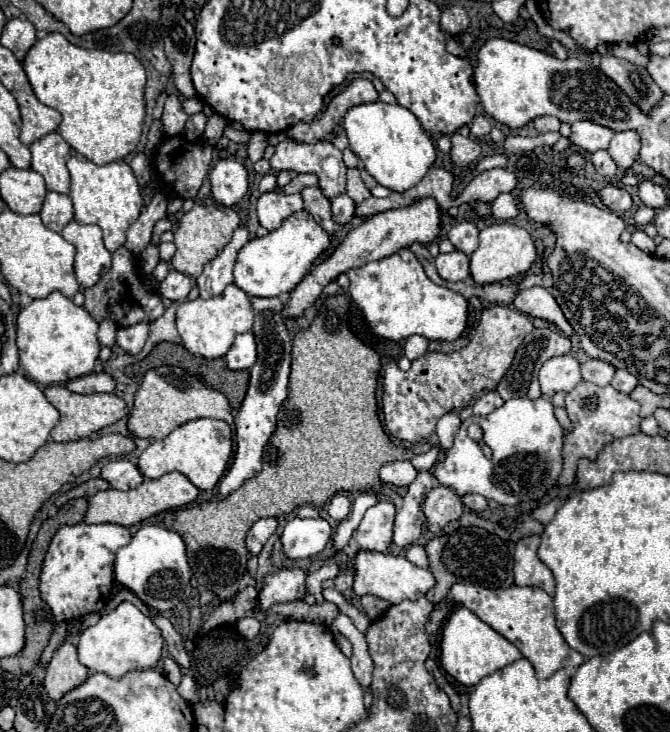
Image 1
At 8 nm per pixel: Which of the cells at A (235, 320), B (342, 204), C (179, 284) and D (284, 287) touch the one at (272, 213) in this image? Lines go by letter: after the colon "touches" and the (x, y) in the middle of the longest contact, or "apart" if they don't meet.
A: apart
B: apart
C: apart
D: touches (285, 219)

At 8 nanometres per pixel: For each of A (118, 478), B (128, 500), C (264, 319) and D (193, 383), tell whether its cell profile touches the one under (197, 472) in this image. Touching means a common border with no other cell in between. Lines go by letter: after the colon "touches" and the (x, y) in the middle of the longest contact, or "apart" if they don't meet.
A: touches (140, 471)
B: touches (181, 473)
C: touches (231, 457)
D: touches (190, 421)

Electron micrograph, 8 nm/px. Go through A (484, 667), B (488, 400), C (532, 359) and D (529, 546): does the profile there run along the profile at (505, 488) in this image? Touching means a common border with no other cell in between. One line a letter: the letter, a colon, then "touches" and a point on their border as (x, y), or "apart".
A: apart
B: touches (490, 411)
C: touches (525, 397)
D: apart

